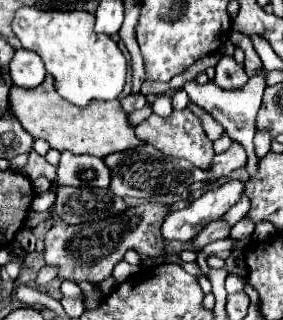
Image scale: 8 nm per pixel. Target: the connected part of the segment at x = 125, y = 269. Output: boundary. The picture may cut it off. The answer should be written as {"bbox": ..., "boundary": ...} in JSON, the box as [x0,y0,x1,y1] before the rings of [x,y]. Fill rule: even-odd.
{"bbox":[113,260,139,282],"boundary":[[[121,260],[115,268],[113,268],[113,278],[117,280],[117,282],[123,282],[123,280],[127,280],[131,274],[137,274],[139,272],[139,266],[131,266],[131,264],[127,264],[125,260]]]}

